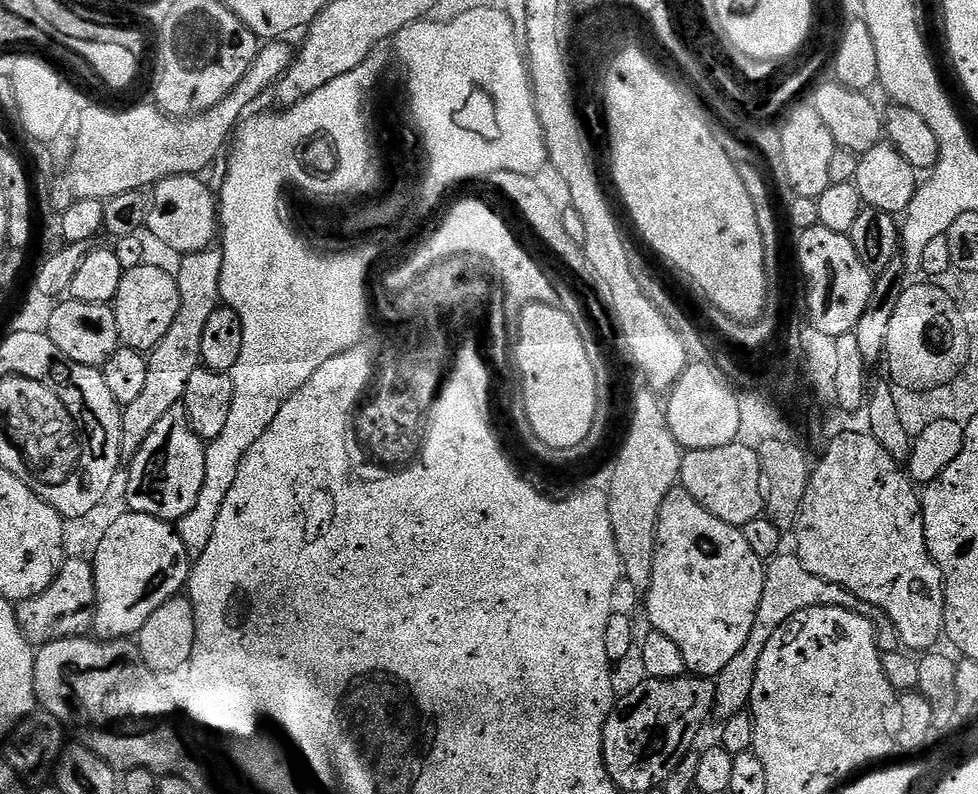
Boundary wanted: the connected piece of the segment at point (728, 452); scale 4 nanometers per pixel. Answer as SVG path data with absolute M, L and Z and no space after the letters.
M744 443L718 446L714 450L685 451L679 478L684 491L690 493L703 508L710 510L718 518L722 518L722 522L741 530L750 522L761 519L766 512L766 481L764 467L760 465L760 454L753 445L751 448L750 445Z

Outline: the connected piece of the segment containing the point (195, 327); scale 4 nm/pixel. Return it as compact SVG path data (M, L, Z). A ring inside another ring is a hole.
M219 247L204 248L200 252L189 252L181 255L180 269L174 275L178 282L178 314L170 330L166 330L166 338L158 342L152 351L147 353L146 386L135 402L130 402L123 409L124 433L120 443L120 462L127 466L134 462L138 450L146 442L150 430L158 426L158 422L170 410L181 407L186 386L194 370L202 365L202 334L206 330L206 322L214 310L221 307L220 283L222 282L223 251Z

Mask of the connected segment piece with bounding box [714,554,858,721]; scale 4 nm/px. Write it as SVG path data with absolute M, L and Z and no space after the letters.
M777 554L771 557L770 563L767 565L764 574L764 597L760 603L758 618L754 622L754 630L750 634L746 646L742 646L742 650L738 650L738 655L732 659L730 666L726 666L726 670L722 670L719 676L715 677L716 707L714 712L717 717L720 716L719 719L721 721L729 720L734 714L745 711L745 709L751 705L752 695L754 694L754 678L758 674L758 661L762 659L762 650L766 650L766 642L770 642L770 638L774 638L777 630L779 630L790 617L807 608L817 608L818 606L838 606L839 608L850 609L857 607L858 601L856 595L850 590L846 590L834 582L826 582L826 578L818 578L818 574L810 574L810 570L806 570L806 566L800 561L799 555L784 555L785 554Z

